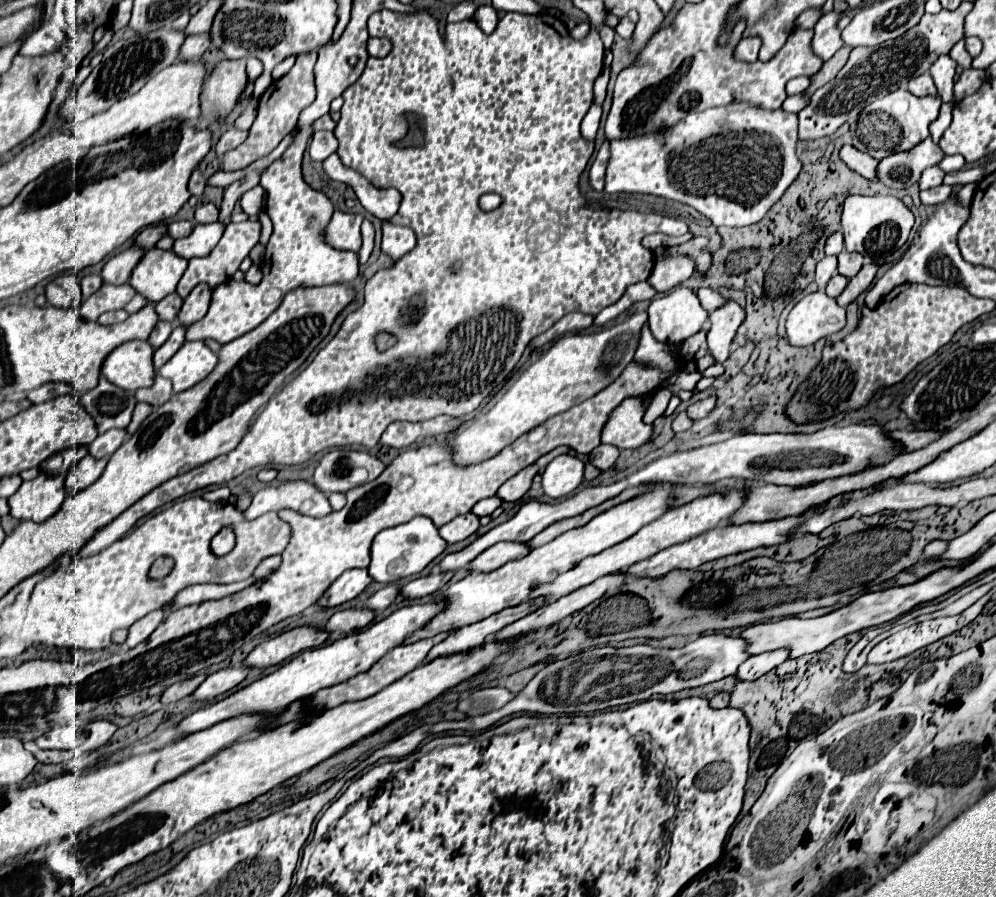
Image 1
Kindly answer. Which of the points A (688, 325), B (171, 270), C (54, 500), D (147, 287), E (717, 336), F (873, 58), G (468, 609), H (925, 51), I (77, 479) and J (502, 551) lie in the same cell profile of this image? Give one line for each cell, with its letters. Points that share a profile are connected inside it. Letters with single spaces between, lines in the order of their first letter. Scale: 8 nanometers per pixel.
A
B D
C
E
F H
G
I
J

